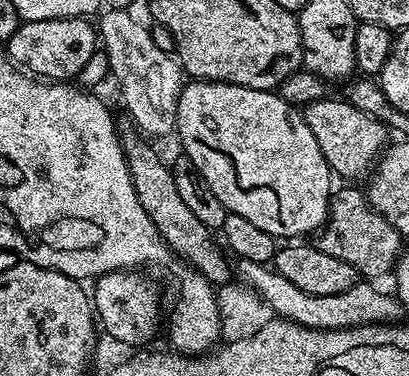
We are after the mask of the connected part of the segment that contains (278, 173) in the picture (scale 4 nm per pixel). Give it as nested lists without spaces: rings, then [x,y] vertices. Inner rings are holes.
[[[191,79],[183,87],[179,96],[177,136],[179,142],[182,143],[183,150],[186,151],[183,152],[185,159],[190,160],[192,166],[204,178],[204,182],[208,182],[208,186],[212,186],[212,194],[216,194],[216,198],[220,198],[220,202],[226,207],[229,215],[248,218],[248,222],[260,226],[260,230],[264,230],[269,236],[275,238],[281,238],[281,236],[290,236],[286,238],[306,238],[309,237],[306,236],[309,232],[311,234],[317,233],[322,225],[326,223],[326,217],[330,215],[330,197],[332,195],[330,167],[324,158],[324,154],[320,154],[320,146],[316,143],[316,137],[312,135],[312,130],[308,130],[305,115],[297,107],[287,104],[277,91],[265,92],[264,90],[256,90],[239,84],[229,84],[219,80]]]

